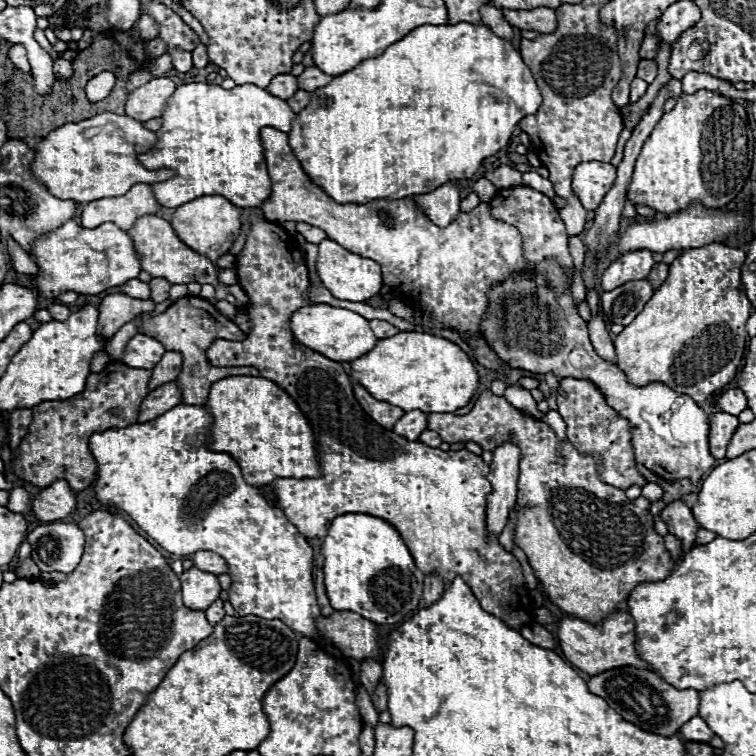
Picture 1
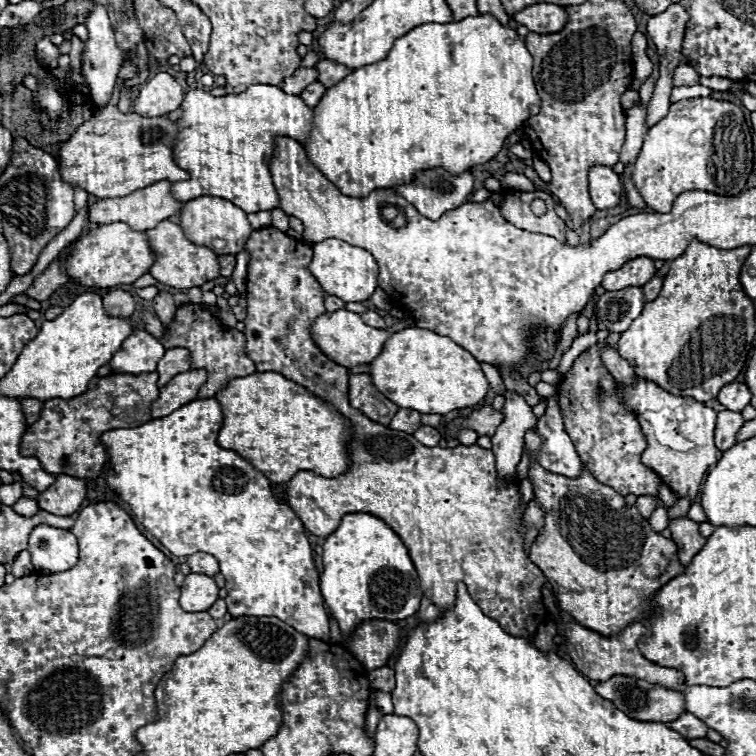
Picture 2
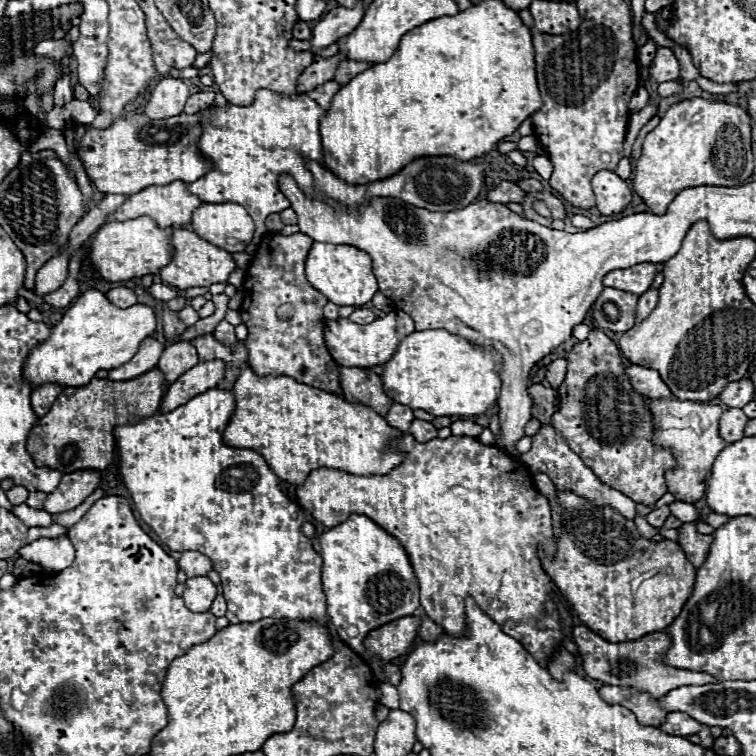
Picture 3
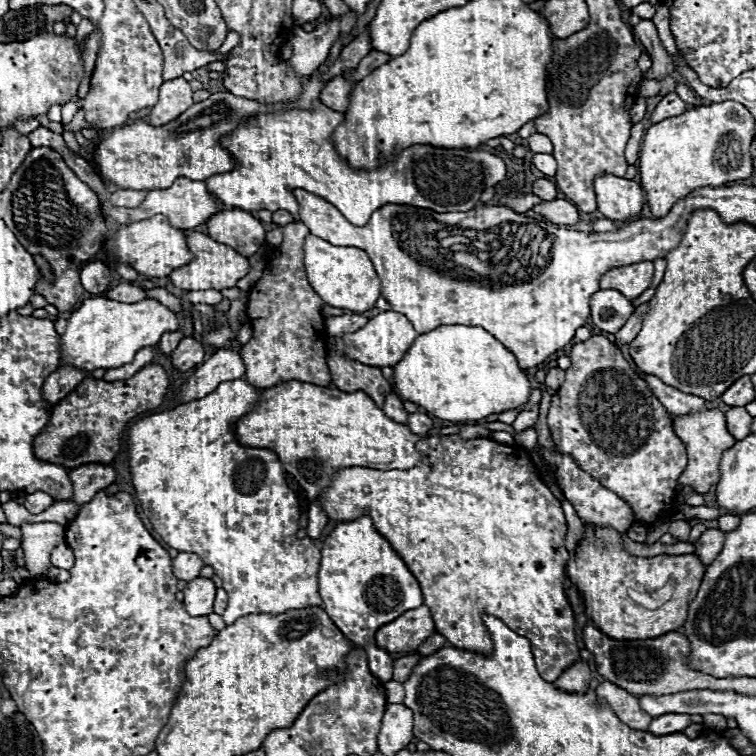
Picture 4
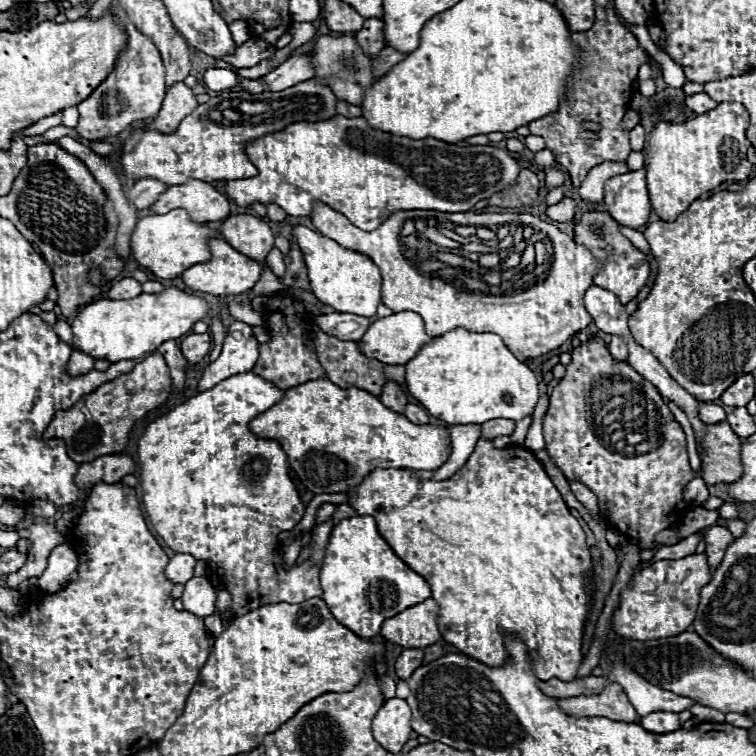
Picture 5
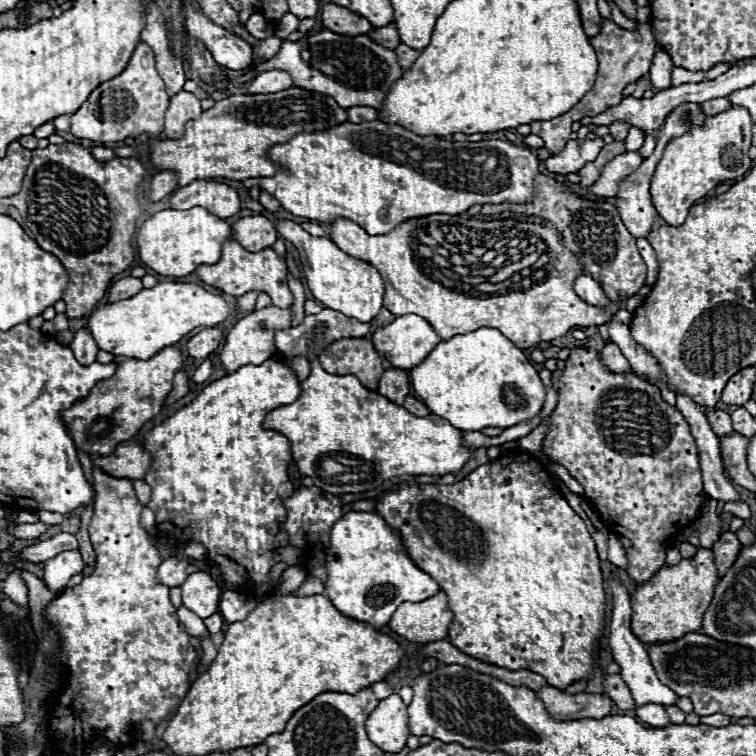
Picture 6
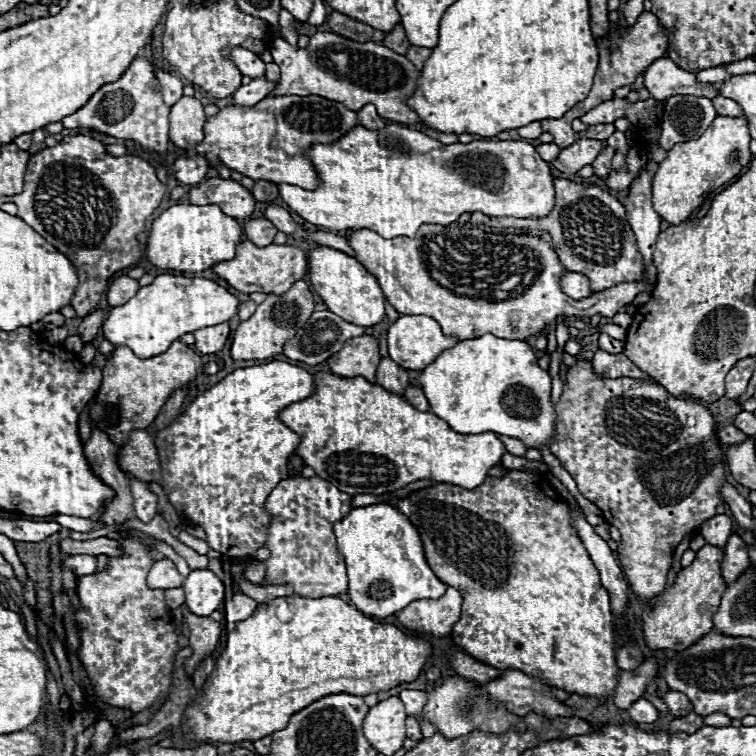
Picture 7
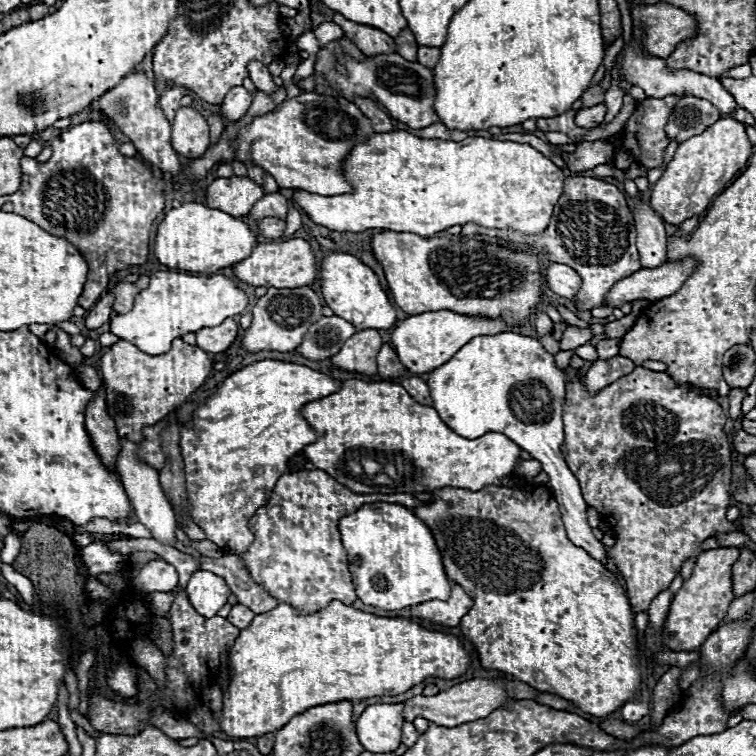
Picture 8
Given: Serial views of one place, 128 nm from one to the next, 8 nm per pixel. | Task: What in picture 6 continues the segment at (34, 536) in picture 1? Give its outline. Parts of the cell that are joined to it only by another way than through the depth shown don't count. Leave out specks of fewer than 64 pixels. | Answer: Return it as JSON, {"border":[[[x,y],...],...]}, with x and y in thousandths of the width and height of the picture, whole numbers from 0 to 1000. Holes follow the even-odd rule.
{"border":[[[82,730],[66,741],[61,741],[58,749],[58,770],[63,775],[66,783],[79,786],[87,775],[87,770],[98,762],[98,759],[108,759],[111,754],[111,741],[106,735],[106,730]]]}

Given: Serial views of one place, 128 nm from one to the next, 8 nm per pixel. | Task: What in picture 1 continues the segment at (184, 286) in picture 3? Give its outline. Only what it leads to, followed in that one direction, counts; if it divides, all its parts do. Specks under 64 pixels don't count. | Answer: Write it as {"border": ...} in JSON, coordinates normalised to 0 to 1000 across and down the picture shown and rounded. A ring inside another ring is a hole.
{"border":[[[188,286],[177,302],[169,304],[169,310],[177,317],[180,333],[188,344],[188,357],[193,357],[201,368],[220,368],[225,376],[251,376],[251,373],[262,373],[262,376],[280,376],[286,384],[286,396],[298,396],[303,384],[300,378],[286,373],[286,349],[270,339],[257,333],[254,328],[249,328],[230,307],[228,296],[220,294],[212,286]]]}

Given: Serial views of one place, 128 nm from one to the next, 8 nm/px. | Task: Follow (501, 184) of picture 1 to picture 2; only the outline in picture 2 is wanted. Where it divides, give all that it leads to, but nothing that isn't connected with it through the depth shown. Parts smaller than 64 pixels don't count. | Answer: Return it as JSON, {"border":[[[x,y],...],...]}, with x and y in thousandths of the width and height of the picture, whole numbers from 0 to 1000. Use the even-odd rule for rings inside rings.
{"border":[[[683,228],[669,230],[667,238],[664,238],[664,246],[680,249],[680,251],[690,251],[690,254],[704,254],[706,251],[704,238],[698,238],[693,230],[683,230]]]}

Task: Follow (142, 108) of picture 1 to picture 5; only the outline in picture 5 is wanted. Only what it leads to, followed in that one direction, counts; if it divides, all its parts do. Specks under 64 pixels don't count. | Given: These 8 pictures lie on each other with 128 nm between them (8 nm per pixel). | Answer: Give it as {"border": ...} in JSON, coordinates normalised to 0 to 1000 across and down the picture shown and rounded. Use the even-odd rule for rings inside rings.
{"border":[[[235,108],[235,111],[225,114],[220,119],[220,130],[217,130],[217,138],[209,148],[209,156],[204,159],[206,172],[217,175],[217,177],[233,175],[241,156],[254,151],[259,146],[259,140],[262,140],[259,127],[246,111]]]}

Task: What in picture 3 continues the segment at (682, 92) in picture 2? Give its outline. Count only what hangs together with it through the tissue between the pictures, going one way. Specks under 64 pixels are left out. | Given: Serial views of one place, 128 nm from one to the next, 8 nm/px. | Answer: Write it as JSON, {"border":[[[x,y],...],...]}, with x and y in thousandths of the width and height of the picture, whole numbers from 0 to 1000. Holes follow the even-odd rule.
{"border":[[[873,108],[870,116],[868,116],[870,127],[876,127],[876,130],[889,127],[889,124],[894,124],[894,122],[902,122],[902,119],[905,119],[905,114],[899,114],[897,108]]]}

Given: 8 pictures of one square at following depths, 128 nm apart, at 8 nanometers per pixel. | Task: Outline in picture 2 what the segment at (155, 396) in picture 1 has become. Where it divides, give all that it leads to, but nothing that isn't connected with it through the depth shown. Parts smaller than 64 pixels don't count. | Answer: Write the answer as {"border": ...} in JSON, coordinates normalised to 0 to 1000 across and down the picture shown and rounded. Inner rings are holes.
{"border":[[[249,489],[233,495],[217,513],[212,513],[209,529],[201,534],[201,553],[217,553],[220,548],[235,542],[246,532],[254,532],[262,516],[272,508],[275,492],[272,489]]]}

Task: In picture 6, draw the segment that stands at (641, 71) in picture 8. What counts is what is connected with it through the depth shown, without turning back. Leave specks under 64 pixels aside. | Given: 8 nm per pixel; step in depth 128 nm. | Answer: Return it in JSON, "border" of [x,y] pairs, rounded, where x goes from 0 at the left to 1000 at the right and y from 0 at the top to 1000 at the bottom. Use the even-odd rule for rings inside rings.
{"border":[[[870,61],[870,69],[865,73],[862,79],[862,90],[860,90],[860,108],[865,116],[870,119],[881,119],[889,114],[889,79],[886,74]]]}

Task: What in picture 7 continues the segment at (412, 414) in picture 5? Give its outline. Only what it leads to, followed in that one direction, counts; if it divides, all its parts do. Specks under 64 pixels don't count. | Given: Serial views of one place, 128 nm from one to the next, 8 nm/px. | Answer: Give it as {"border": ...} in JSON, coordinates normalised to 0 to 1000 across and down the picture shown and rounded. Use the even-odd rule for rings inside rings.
{"border":[[[540,511],[537,513],[537,519],[534,519],[534,526],[548,537],[548,540],[553,540],[553,542],[558,542],[558,545],[566,545],[569,542],[569,537],[566,537],[566,529],[563,529],[563,524],[561,524],[561,519],[553,513],[553,511]]]}

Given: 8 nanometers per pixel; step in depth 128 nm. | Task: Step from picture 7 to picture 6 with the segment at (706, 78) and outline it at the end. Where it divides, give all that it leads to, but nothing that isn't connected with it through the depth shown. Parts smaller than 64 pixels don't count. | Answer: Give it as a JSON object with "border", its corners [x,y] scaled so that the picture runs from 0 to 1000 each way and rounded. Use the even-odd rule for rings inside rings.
{"border":[[[892,90],[889,93],[889,114],[897,114],[902,108],[929,108],[934,103],[934,95],[923,93],[923,95],[913,95],[905,90]]]}

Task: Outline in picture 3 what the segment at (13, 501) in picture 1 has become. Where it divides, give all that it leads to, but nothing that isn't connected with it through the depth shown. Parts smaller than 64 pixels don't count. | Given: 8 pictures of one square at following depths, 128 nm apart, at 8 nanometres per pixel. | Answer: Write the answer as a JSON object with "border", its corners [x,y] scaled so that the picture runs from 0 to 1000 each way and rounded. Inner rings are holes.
{"border":[[[26,667],[26,669],[19,669],[19,680],[37,696],[37,698],[45,698],[45,696],[66,696],[69,693],[69,680],[58,677],[58,675],[45,675],[34,667]]]}

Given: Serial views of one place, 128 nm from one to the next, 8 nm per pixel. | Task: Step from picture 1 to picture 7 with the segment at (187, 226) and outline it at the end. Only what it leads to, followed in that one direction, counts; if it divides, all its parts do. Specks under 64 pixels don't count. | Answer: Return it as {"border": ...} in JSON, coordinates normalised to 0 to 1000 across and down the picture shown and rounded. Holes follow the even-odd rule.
{"border":[[[333,288],[323,299],[325,315],[331,320],[336,320],[339,325],[354,325],[354,323],[360,323],[365,307],[368,307],[368,302],[357,291],[352,291],[352,288]]]}

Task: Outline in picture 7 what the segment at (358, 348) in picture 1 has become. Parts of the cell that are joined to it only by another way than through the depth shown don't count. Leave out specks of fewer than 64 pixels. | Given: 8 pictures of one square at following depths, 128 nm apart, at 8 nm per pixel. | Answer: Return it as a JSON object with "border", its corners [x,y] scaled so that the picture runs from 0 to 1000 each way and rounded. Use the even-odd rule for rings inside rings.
{"border":[[[529,418],[513,437],[513,468],[516,474],[537,489],[561,489],[571,481],[587,463],[603,458],[608,447],[590,444],[582,429],[569,418]]]}

